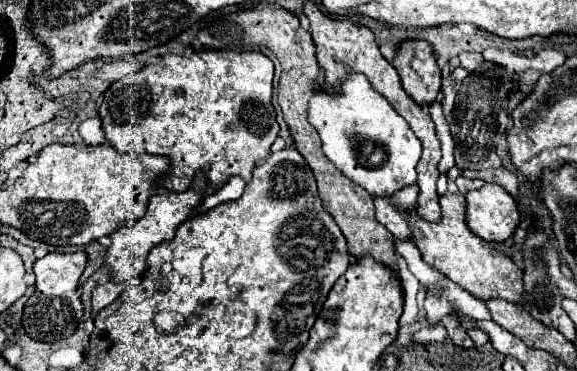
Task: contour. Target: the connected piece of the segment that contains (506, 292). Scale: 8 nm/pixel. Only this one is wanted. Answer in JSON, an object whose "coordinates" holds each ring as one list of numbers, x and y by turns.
{"coordinates":[[444,193,440,197,440,209,442,209,442,219,434,225,416,225,416,219,412,223,412,215,408,215,408,225,412,229,412,239,414,243,418,245,418,249,422,251,422,259,436,267,440,273,444,273,450,281,454,281,456,285,464,287,466,291,470,291,474,297,478,297,480,301,488,301,488,299,494,299,494,297,500,297,500,299,506,299,506,301,514,301,514,303,520,303,522,301,522,269,518,269,514,265,514,261,506,255,502,255,500,251,492,249,486,241,482,241,480,237,476,237,474,233,470,233,470,229,466,227,466,201,464,201,464,195,462,193]]}

